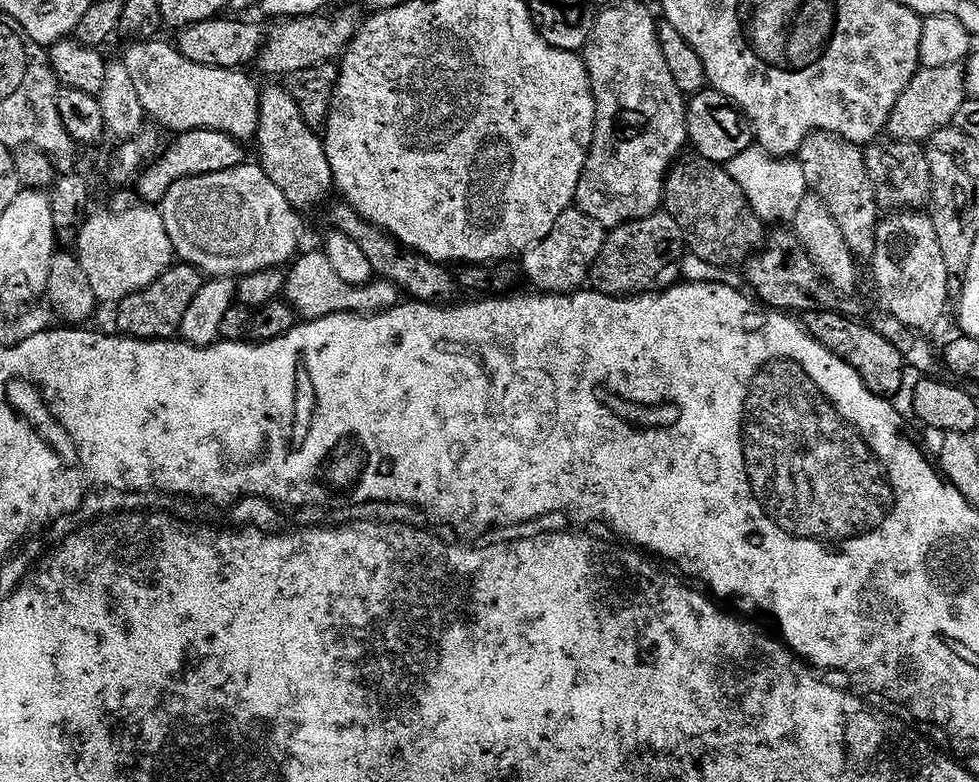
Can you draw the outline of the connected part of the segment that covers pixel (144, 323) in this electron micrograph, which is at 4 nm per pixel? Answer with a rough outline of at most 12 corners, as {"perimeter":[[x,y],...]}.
{"perimeter":[[173,263],[119,301],[116,324],[137,340],[171,340],[206,283]]}

